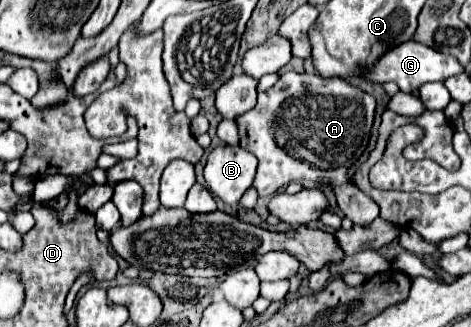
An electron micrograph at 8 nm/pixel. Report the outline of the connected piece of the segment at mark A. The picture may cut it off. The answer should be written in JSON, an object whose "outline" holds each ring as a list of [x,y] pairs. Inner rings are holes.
{"outline":[[[281,73],[279,81],[259,93],[257,105],[235,117],[239,145],[259,161],[253,187],[267,197],[291,181],[337,185],[337,205],[353,223],[369,225],[377,215],[377,203],[347,177],[353,159],[363,155],[375,119],[375,99],[343,79],[321,79],[315,73]]]}

